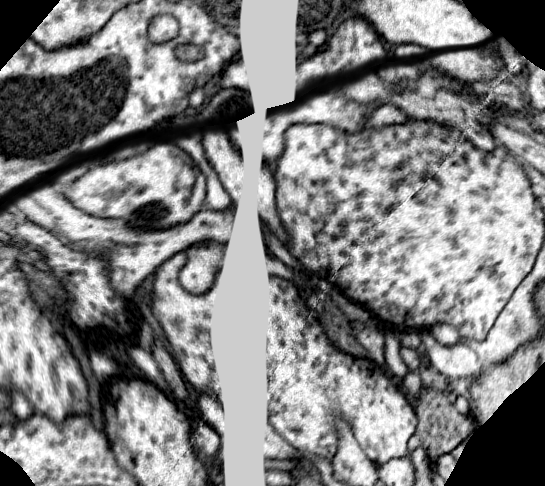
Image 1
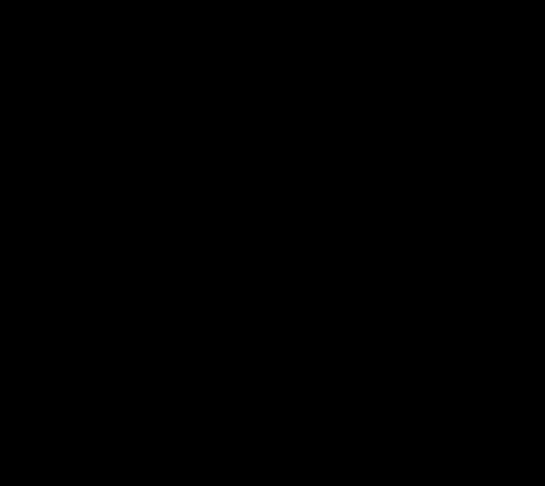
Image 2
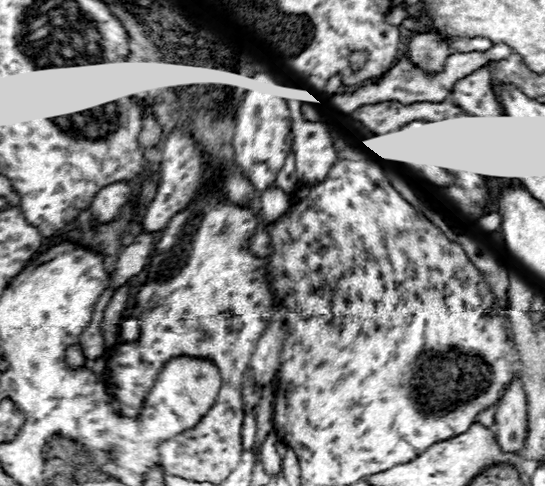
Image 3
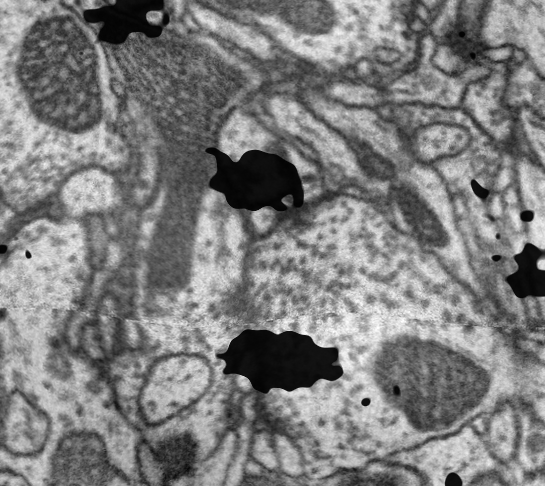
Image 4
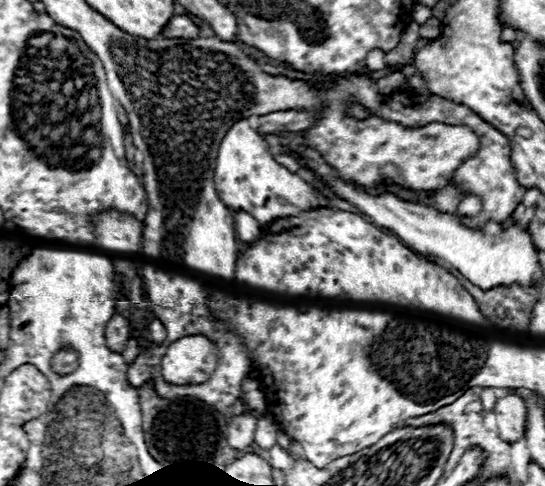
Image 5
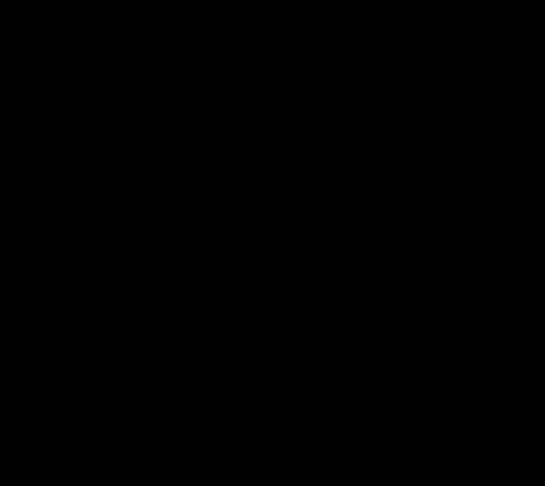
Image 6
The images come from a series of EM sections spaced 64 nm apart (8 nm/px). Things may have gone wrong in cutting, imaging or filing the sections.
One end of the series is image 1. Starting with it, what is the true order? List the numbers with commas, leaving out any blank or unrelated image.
1, 3, 4, 5

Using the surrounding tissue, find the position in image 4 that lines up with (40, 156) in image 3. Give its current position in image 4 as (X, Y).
(17, 135)

